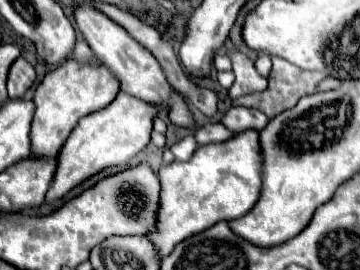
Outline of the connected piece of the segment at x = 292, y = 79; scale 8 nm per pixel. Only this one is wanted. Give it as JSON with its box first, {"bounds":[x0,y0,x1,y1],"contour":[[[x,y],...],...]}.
{"bounds":[236,58,326,118],"contour":[[[272,58],[274,66],[268,78],[268,92],[260,92],[260,94],[252,94],[246,98],[240,98],[236,104],[244,104],[250,108],[258,108],[262,110],[268,118],[284,112],[286,108],[292,108],[302,96],[310,96],[316,92],[316,84],[320,80],[326,78],[324,72],[306,72],[296,68],[294,64],[280,60],[280,58]]]}

